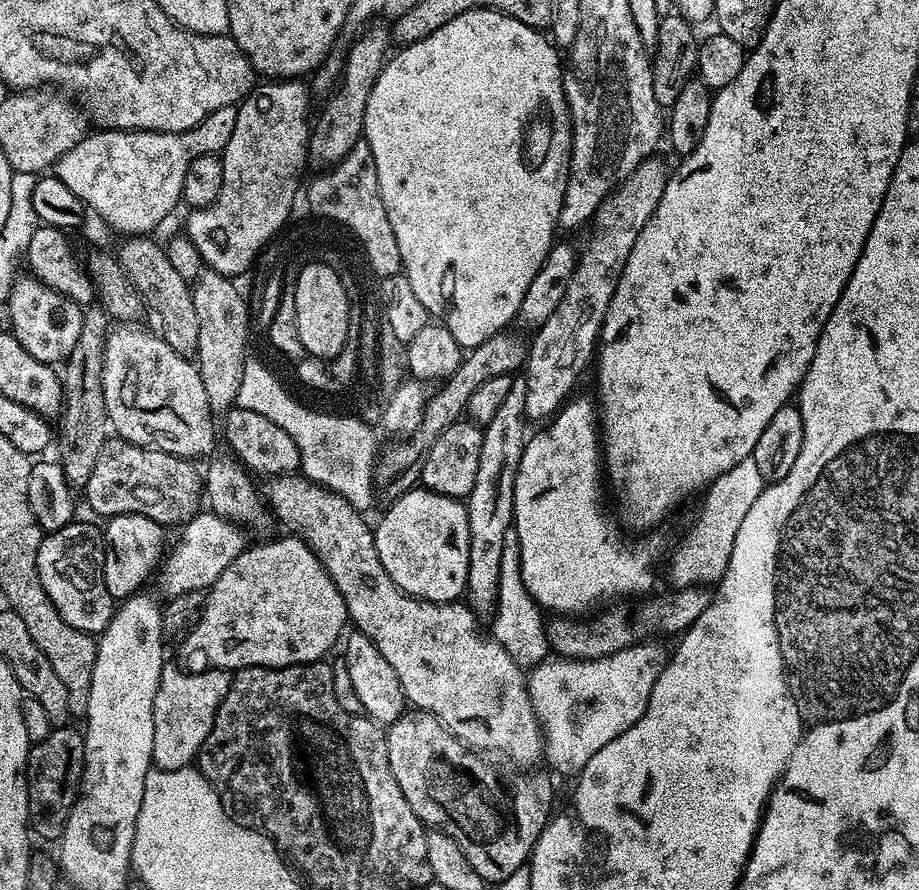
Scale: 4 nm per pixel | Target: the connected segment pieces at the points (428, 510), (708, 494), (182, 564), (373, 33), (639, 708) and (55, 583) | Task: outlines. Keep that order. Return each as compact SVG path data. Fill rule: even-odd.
M414 486L408 492L403 492L401 496L391 501L387 505L388 509L384 512L384 517L380 521L375 521L374 535L376 538L376 549L378 558L382 558L382 566L386 566L386 574L401 588L406 594L417 596L420 600L429 600L435 604L451 604L459 601L465 595L468 587L468 559L470 558L470 522L468 521L467 507L455 496L443 496L437 492L431 492L429 488Z
M752 456L738 462L738 466L730 466L726 474L708 485L702 496L704 506L700 510L700 517L689 526L688 533L668 560L668 580L673 584L673 589L704 586L724 577L730 554L734 550L734 538L738 538L738 529L742 526L742 518L746 518L746 510L754 506L754 498L758 498L765 487L766 482Z
M201 510L195 516L185 520L182 525L184 533L176 545L171 545L170 551L163 559L159 569L160 592L164 598L171 598L178 594L186 594L186 590L198 590L204 592L212 587L212 583L238 558L238 554L244 551L246 541L239 527L231 520L222 518L211 510Z
M376 22L371 26L365 27L351 41L352 44L346 48L344 57L344 71L340 73L340 79L335 88L332 89L328 100L324 104L324 109L320 112L320 117L315 117L314 123L310 128L308 137L308 159L313 165L331 166L338 163L354 147L354 142L358 142L364 135L364 119L366 118L366 102L370 102L370 90L374 90L374 82L378 82L378 74L384 69L386 61L389 59L388 44L390 45L390 32L387 27L383 28L383 23Z
M656 640L639 641L600 659L547 658L529 671L528 693L545 736L547 763L564 776L577 777L602 747L638 722L649 705L653 686L667 663L667 651Z
M73 522L47 533L38 546L36 569L42 590L46 590L69 626L93 638L106 630L112 620L114 601L104 581L104 538L99 527Z

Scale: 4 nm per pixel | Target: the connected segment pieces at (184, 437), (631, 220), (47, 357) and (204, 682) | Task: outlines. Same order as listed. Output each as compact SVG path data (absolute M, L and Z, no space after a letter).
M132 322L121 323L119 326L113 327L106 338L104 361L102 362L102 394L106 398L106 410L108 411L108 423L111 431L121 440L137 444L143 448L156 448L159 452L165 452L166 454L174 454L185 458L197 458L196 456L211 457L217 451L218 420L210 410L210 402L206 398L206 386L202 386L199 367L189 357L180 356L174 350L170 350L170 346L155 331L147 332L144 328L135 328L136 326Z
M656 159L641 161L616 187L616 191L605 198L595 214L592 233L584 249L579 249L574 278L570 278L570 286L566 286L561 304L555 308L554 314L550 314L550 318L546 318L541 328L535 329L533 336L536 337L531 337L528 359L522 369L528 387L524 415L529 421L544 422L559 412L573 395L572 387L579 382L584 367L593 363L600 327L606 318L610 298L614 298L618 278L622 278L626 258L630 258L630 250L634 250L634 241L638 239L638 234L642 234L642 226L646 226L654 214L670 175L669 169L664 169L663 162Z
M31 274L21 275L17 279L6 303L10 308L13 323L11 333L18 338L18 342L22 342L22 346L30 355L44 364L53 366L67 360L70 350L74 350L74 342L78 342L78 334L82 334L84 313L81 305L46 287Z
M176 662L165 663L162 678L158 682L158 694L154 698L154 750L152 763L157 768L178 770L189 767L199 757L200 748L206 742L218 714L218 706L232 685L232 676L223 668L207 668L204 672L189 672Z

